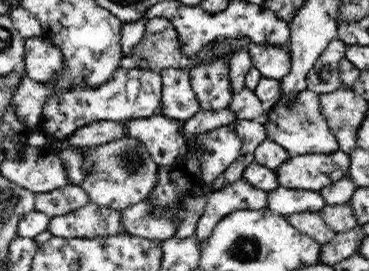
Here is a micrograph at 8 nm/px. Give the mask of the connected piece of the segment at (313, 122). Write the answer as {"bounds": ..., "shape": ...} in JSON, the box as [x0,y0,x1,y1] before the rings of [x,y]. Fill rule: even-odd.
{"bounds":[264,90,340,157],"shape":[[[303,90],[291,103],[288,103],[283,96],[280,97],[267,115],[268,119],[264,122],[266,140],[272,140],[288,150],[291,157],[304,154],[329,154],[340,150],[335,135],[330,131],[326,118],[320,111],[320,95],[314,91]]]}

